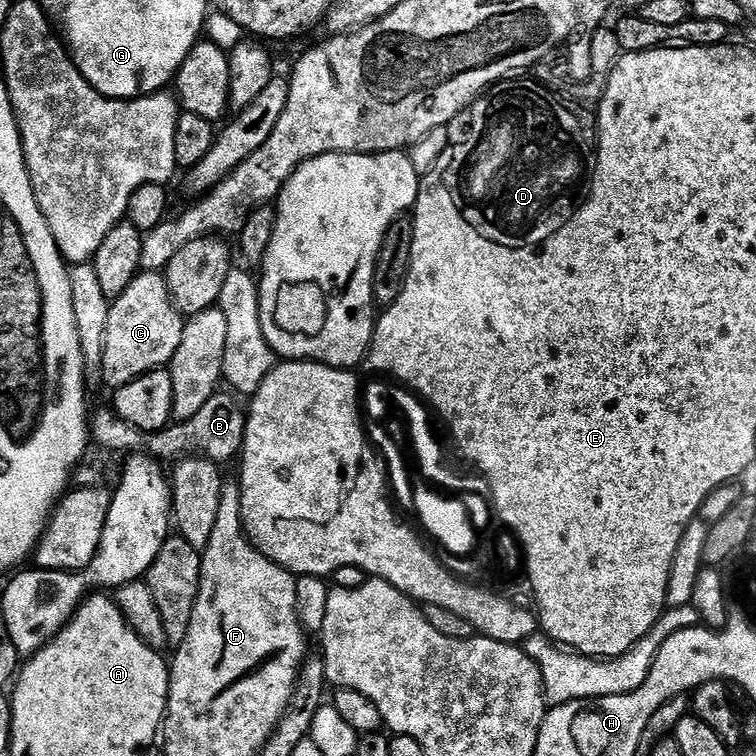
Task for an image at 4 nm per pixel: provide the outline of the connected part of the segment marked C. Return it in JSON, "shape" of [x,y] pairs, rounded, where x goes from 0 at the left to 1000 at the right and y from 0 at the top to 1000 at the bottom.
{"shape":[[[187,358],[185,364],[177,368],[177,373],[167,378],[165,386],[146,402],[146,421],[140,426],[140,463],[135,468],[135,495],[139,509],[152,516],[188,495],[226,481],[230,463],[235,463],[235,452],[241,452],[243,426],[245,419],[239,418],[230,405],[216,364],[212,360]]]}

